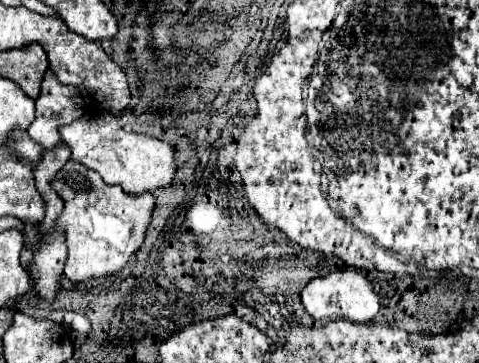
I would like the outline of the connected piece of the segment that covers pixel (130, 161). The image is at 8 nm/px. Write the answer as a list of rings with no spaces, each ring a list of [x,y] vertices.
[[[98,111],[98,117],[82,115],[70,125],[60,127],[58,133],[66,147],[70,147],[74,161],[96,171],[104,179],[104,183],[120,185],[126,193],[140,195],[172,183],[176,167],[174,149],[160,139],[124,131],[112,113]]]

